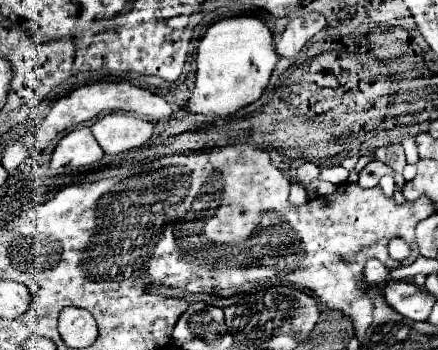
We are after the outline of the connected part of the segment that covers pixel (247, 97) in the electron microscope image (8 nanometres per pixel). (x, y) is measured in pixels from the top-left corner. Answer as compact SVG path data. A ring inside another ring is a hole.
M232 16L214 22L200 40L196 54L196 86L188 100L188 110L210 116L228 116L238 108L256 102L268 86L278 54L272 32L256 16Z

